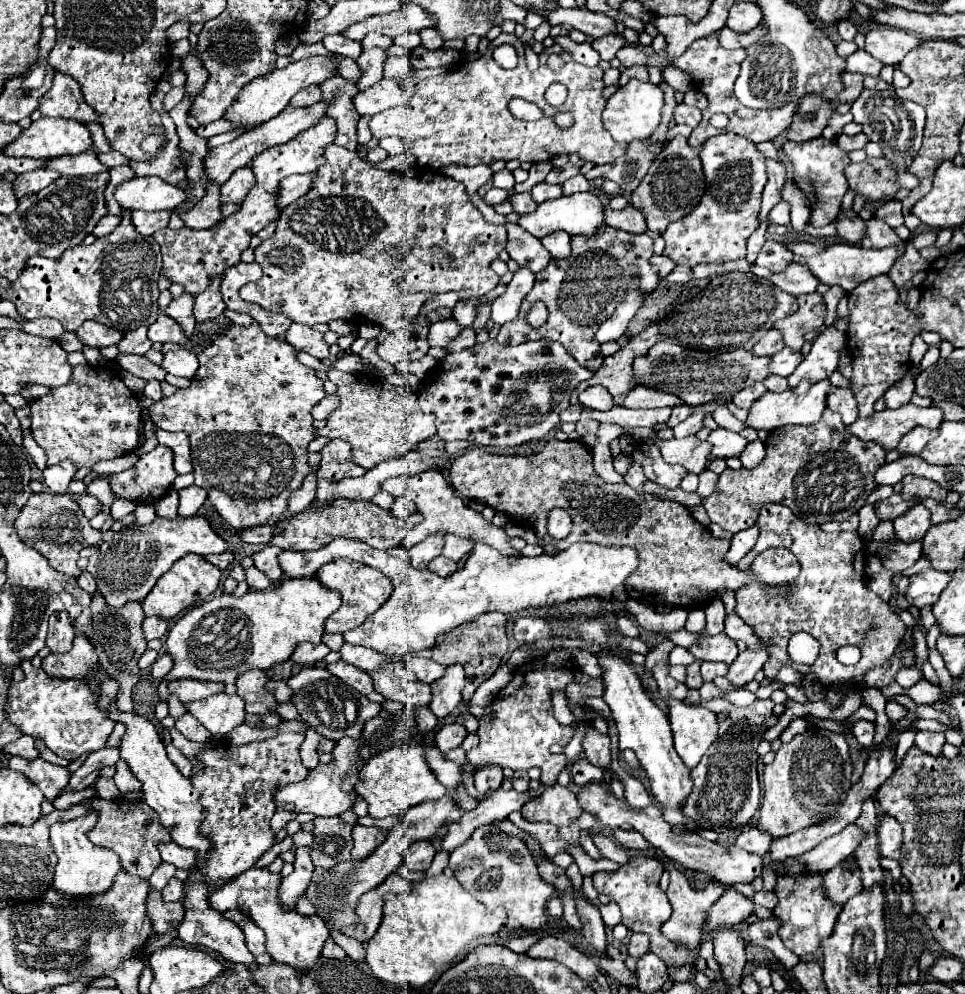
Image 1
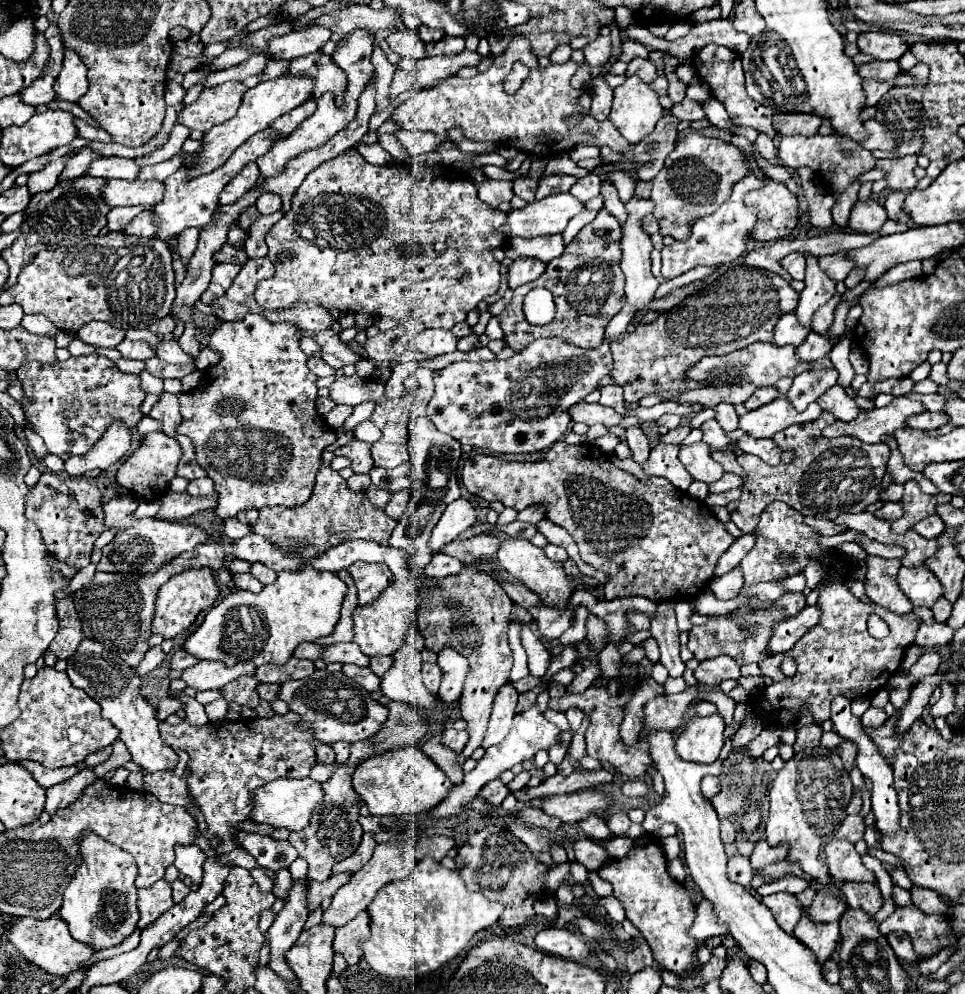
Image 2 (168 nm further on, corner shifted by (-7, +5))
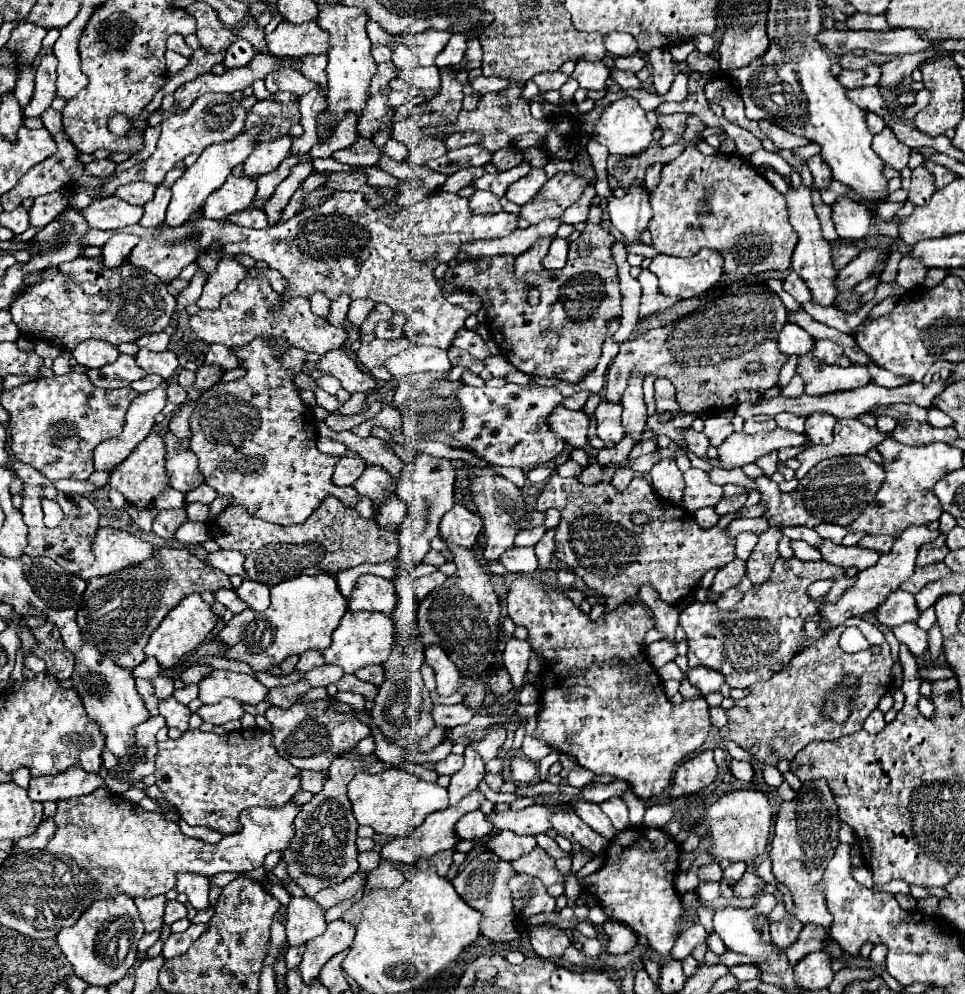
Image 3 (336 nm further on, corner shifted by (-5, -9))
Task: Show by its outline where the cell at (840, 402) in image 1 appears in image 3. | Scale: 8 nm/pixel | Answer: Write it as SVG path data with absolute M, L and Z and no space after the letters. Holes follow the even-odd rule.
M814 413L806 419L806 437L814 445L828 445L832 441L832 429L836 419L826 413Z

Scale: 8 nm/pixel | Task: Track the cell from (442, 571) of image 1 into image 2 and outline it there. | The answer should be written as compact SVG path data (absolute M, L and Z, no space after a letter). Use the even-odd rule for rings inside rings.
M436 553L432 557L432 561L426 565L424 573L432 575L432 577L448 577L448 575L460 573L460 567L464 567L464 565L456 557L446 555L446 553Z

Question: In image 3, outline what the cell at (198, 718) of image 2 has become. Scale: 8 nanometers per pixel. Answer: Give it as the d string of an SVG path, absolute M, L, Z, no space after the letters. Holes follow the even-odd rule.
M168 697L168 699L160 699L158 711L166 719L168 727L176 727L180 731L188 731L188 721L190 721L192 711L186 705L178 703L174 697Z

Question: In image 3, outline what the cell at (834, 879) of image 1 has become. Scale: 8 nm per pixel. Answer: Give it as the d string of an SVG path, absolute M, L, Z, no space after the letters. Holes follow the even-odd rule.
M808 925L802 929L798 941L794 945L790 945L788 949L784 949L784 955L786 955L786 959L790 959L790 965L794 967L798 963L798 959L806 957L812 951L820 951L824 947L824 939L826 939L826 933L822 927Z

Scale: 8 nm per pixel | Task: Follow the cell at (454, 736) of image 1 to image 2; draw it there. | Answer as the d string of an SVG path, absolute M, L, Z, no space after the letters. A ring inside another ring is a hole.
M446 729L442 735L442 743L446 747L450 747L452 751L460 753L464 749L464 745L468 743L468 731L456 731L456 729Z

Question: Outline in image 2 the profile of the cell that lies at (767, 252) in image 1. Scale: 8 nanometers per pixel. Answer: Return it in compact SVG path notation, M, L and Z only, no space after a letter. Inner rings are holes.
M788 253L780 265L792 275L792 279L804 279L804 269L806 269L806 257L804 253Z

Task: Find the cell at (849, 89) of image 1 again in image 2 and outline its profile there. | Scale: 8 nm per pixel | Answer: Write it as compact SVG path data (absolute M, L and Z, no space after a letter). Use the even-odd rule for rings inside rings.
M872 61L870 65L860 65L858 73L862 79L890 81L900 73L900 67L898 67L898 61Z

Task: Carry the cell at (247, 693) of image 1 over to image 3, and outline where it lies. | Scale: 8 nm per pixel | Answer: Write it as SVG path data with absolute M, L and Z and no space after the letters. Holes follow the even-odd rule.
M222 699L216 705L202 705L196 713L202 721L208 721L212 725L224 725L224 723L228 723L232 719L240 719L244 715L242 705L236 699Z

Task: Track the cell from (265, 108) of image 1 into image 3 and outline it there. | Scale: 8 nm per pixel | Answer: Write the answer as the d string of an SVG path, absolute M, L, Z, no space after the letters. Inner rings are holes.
M254 127L254 129L246 131L244 135L238 135L238 137L232 139L232 141L206 147L206 151L198 157L198 161L196 161L192 167L188 167L186 173L170 187L170 189L172 189L172 201L170 201L170 205L168 205L166 219L164 219L164 223L166 223L168 227L180 227L180 225L184 225L186 221L190 221L196 213L200 213L200 209L204 207L206 197L208 197L212 191L220 189L220 187L224 185L224 181L228 179L228 175L232 173L232 169L234 169L236 165L240 165L240 163L250 155L250 151L252 151L254 145L256 145L254 139L256 139L258 131L260 131L260 127Z

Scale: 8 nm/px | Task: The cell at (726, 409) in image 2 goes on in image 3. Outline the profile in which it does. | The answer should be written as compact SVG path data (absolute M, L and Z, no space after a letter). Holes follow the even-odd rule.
M714 415L714 417L708 417L704 421L704 433L706 437L710 439L710 445L712 447L718 447L730 433L732 433L732 423L730 419L726 417L720 417L720 415Z

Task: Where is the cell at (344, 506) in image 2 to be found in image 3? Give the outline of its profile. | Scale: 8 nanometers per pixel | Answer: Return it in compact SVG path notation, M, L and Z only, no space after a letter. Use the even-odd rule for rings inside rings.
M326 497L322 505L302 525L280 527L258 517L248 515L242 505L228 507L220 515L212 517L210 509L202 503L188 503L186 513L190 521L206 523L213 539L222 549L236 549L244 555L244 567L250 581L264 583L268 587L282 583L298 575L318 575L356 567L360 563L384 563L398 557L398 535L378 529L374 519L364 519L356 509L346 507L336 497Z

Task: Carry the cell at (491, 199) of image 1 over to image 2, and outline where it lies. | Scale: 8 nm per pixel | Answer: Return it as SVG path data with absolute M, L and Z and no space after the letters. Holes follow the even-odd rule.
M488 179L478 187L478 197L488 205L498 207L502 201L510 201L514 197L512 181L492 181L492 179Z

